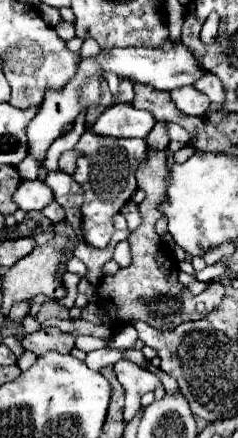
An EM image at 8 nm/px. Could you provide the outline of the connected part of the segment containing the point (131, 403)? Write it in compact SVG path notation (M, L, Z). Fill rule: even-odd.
M129 360L117 362L115 374L125 390L125 414L123 416L125 416L125 422L131 422L131 418L141 408L141 402L139 402L141 396L145 392L153 392L157 386L161 386L161 380L155 374L151 374L149 370L143 370Z

